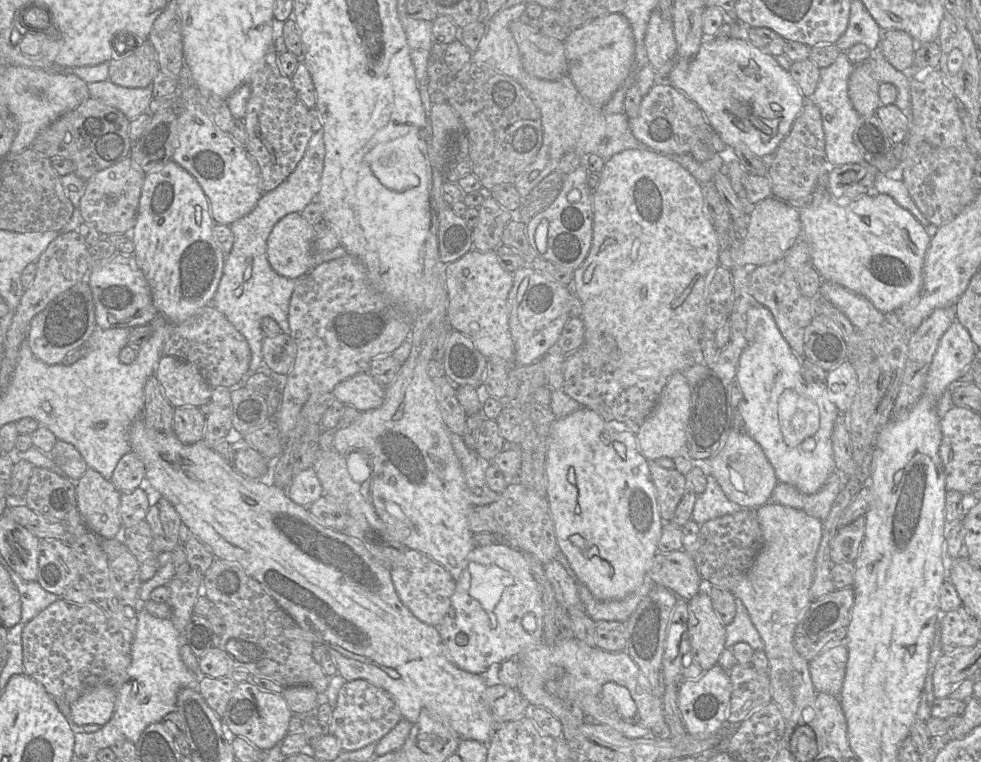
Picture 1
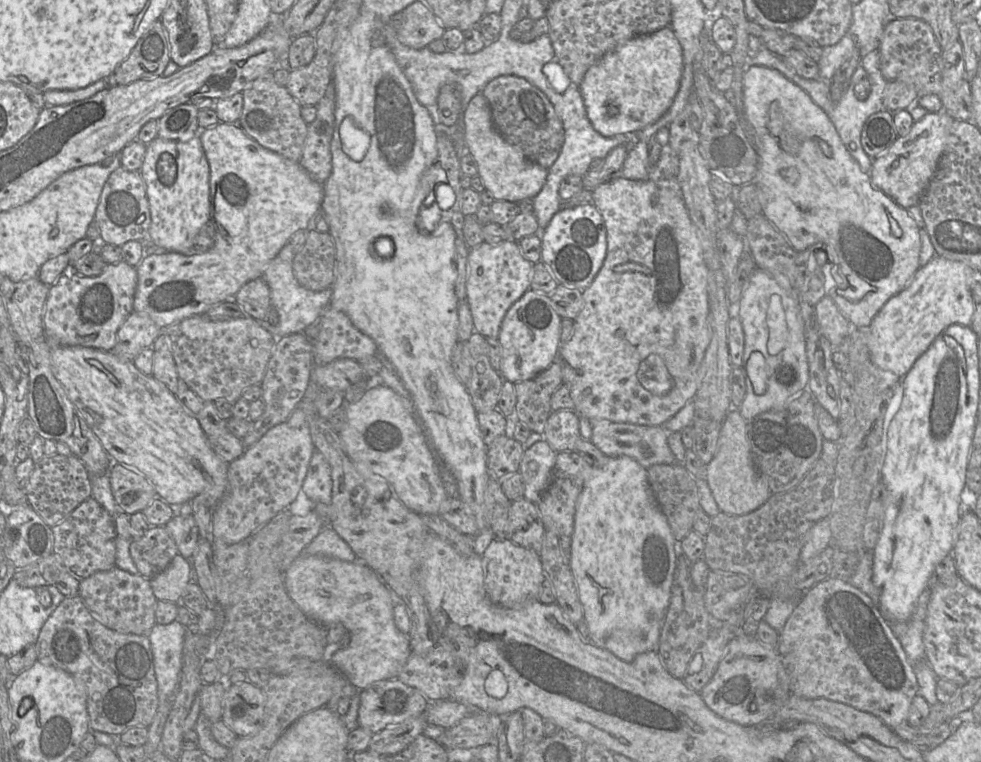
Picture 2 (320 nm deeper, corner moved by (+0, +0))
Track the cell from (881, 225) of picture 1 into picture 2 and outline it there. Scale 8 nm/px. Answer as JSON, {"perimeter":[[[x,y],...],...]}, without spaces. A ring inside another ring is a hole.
{"perimeter":[[[758,65],[750,66],[745,70],[742,83],[745,117],[756,136],[755,149],[759,157],[756,181],[763,193],[764,216],[786,237],[796,252],[804,251],[815,244],[823,244],[826,248],[831,249],[831,255],[828,255],[827,262],[838,266],[840,277],[836,281],[835,287],[828,293],[828,296],[847,318],[853,329],[868,329],[872,320],[886,302],[906,288],[920,268],[921,237],[919,227],[906,209],[900,207],[892,198],[873,186],[870,175],[864,173],[858,162],[850,155],[829,116],[802,88],[788,80],[779,71]]]}

